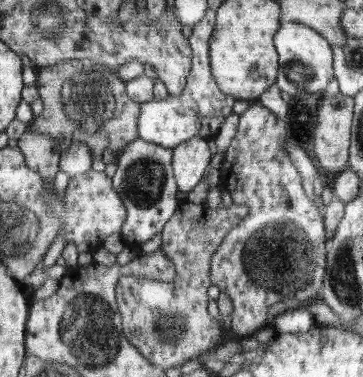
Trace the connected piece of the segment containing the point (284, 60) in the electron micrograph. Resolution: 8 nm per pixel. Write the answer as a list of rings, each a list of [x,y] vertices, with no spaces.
[[[284,22],[279,24],[273,44],[279,59],[276,86],[280,92],[288,93],[292,98],[302,92],[324,94],[328,82],[335,76],[333,48],[326,39],[304,24]]]

